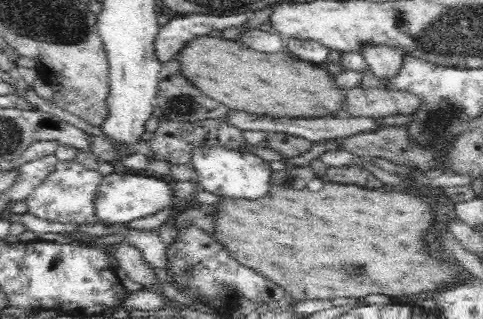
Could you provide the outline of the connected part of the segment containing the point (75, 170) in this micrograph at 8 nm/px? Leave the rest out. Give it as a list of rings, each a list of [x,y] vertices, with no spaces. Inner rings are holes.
[[[76,161],[58,162],[57,169],[25,199],[29,214],[60,224],[97,223],[99,218],[96,217],[96,192],[102,178],[103,175],[98,170],[86,170]]]

